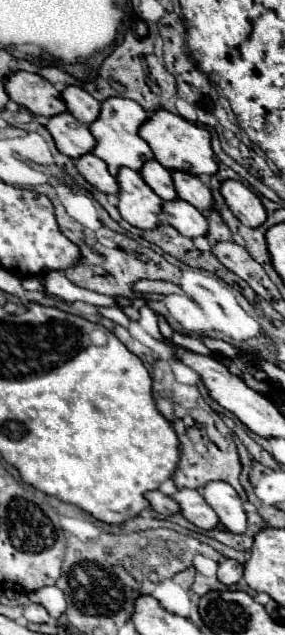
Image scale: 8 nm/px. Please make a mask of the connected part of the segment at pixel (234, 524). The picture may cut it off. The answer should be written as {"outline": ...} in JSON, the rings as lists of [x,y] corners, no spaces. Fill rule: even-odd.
{"outline":[[[225,481],[207,483],[201,489],[201,495],[215,509],[221,523],[231,533],[245,533],[247,531],[247,515],[243,511],[241,497],[237,495],[237,491],[229,483],[225,483]]]}

